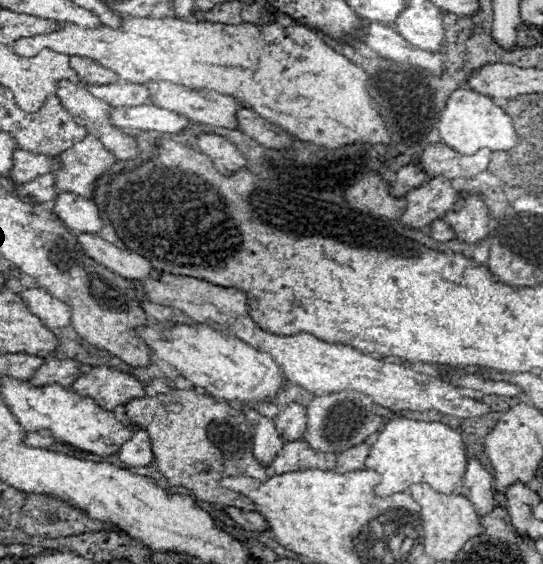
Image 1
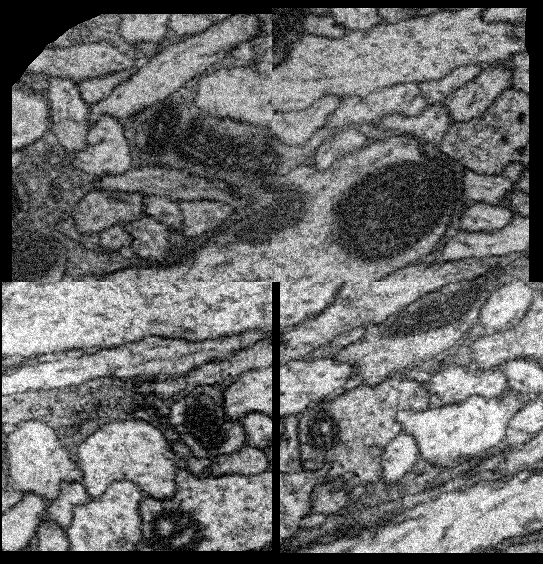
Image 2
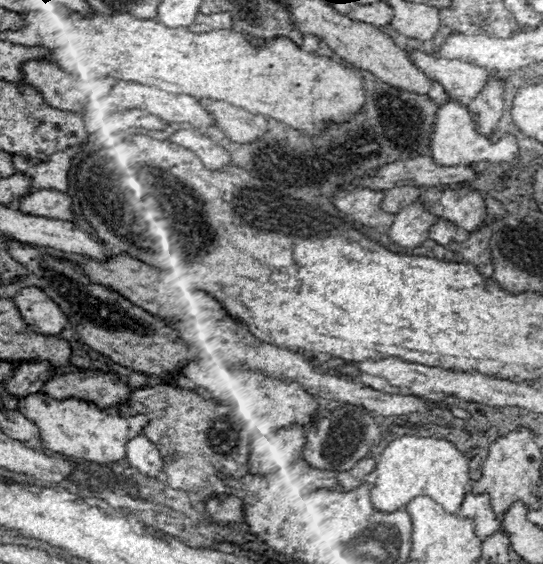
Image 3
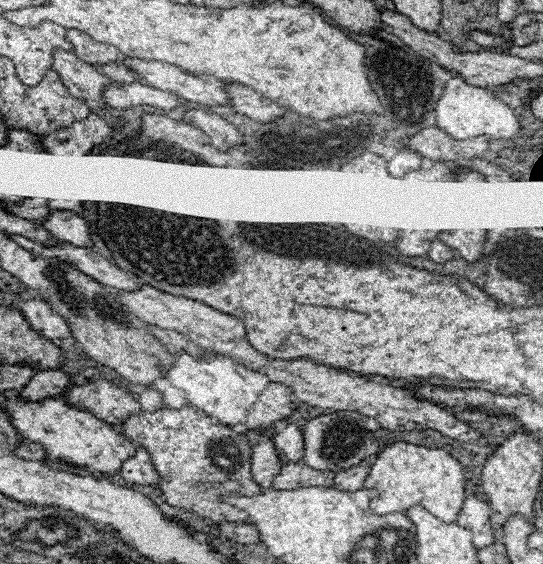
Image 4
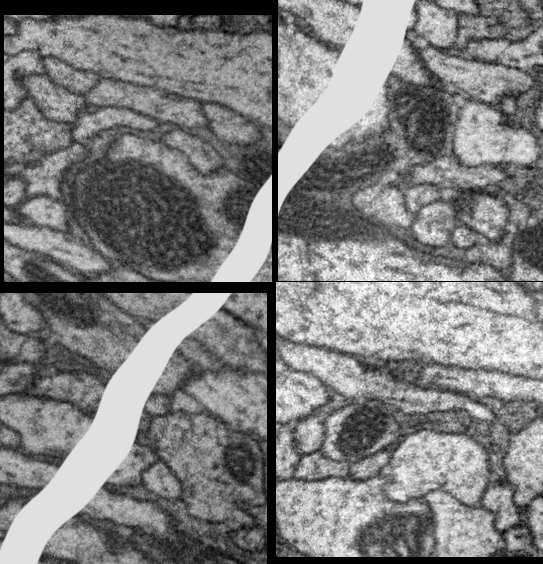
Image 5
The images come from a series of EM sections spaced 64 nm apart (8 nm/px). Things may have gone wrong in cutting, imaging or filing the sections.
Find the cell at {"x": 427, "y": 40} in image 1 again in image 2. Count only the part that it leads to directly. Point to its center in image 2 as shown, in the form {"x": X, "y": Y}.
{"x": 139, "y": 26}

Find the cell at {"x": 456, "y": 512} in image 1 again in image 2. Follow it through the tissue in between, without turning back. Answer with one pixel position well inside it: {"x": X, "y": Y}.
{"x": 105, "y": 531}

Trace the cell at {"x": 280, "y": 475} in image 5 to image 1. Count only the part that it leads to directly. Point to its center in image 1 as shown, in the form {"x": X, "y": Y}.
{"x": 266, "y": 444}

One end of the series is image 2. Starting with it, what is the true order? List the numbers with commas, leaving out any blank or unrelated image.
2, 3, 5, 4, 1

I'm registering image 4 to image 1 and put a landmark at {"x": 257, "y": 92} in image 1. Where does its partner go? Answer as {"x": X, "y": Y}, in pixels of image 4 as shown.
{"x": 258, "y": 71}

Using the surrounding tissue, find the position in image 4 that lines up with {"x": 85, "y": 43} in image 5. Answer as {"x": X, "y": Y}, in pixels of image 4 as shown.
{"x": 103, "y": 16}

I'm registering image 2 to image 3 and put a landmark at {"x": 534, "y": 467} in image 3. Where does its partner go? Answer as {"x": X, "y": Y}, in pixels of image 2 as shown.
{"x": 12, "y": 449}

